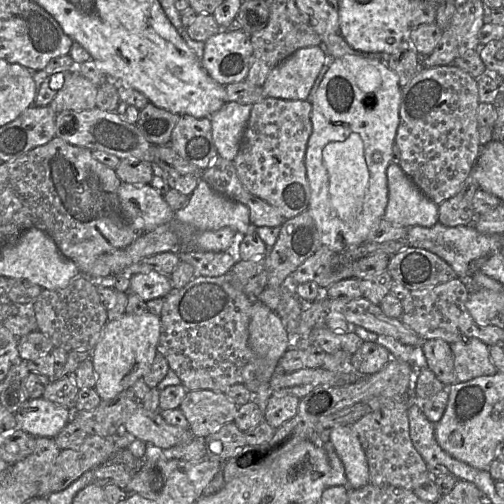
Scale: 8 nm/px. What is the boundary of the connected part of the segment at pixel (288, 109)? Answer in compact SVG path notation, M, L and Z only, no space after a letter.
M265 97L252 105L250 118L233 160L243 186L272 205L284 219L308 210L310 188L304 163L312 133L311 102Z

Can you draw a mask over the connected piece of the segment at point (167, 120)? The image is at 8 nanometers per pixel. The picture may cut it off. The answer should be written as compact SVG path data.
M149 102L139 111L135 125L151 144L165 146L170 143L172 131L179 117L180 115L159 108Z

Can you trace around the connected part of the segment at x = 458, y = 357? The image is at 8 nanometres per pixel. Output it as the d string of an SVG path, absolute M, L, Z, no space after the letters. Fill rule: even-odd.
M477 338L453 342L450 348L456 382L493 375L498 371L490 359L489 346Z

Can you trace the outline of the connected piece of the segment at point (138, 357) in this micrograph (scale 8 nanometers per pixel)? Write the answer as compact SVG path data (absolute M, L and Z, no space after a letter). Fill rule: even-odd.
M149 311L138 315L124 314L119 319L107 321L90 356L96 374L94 389L102 401L111 400L121 392L131 389L138 379L149 372L157 354L160 330L160 316Z

